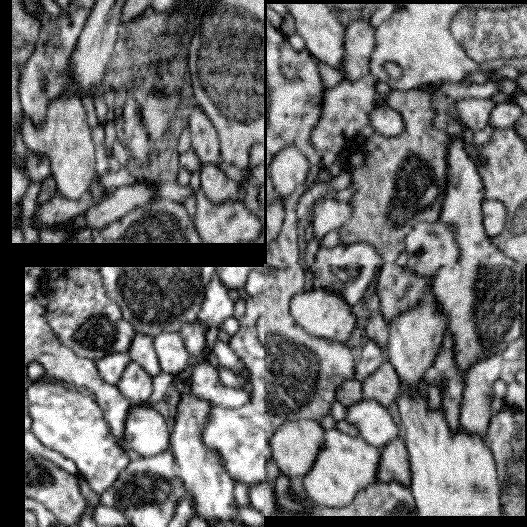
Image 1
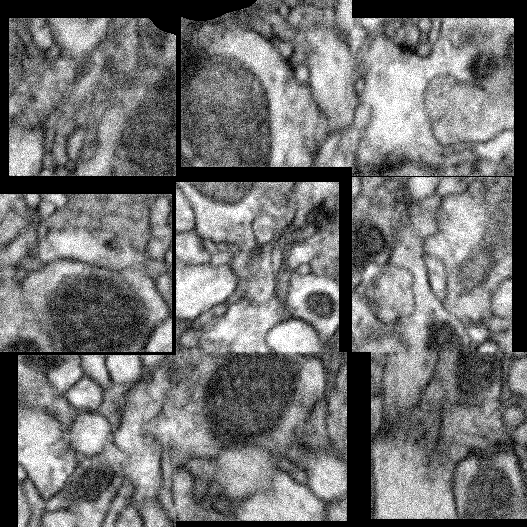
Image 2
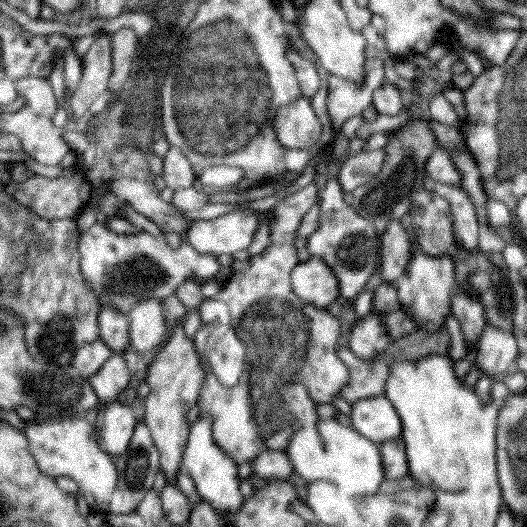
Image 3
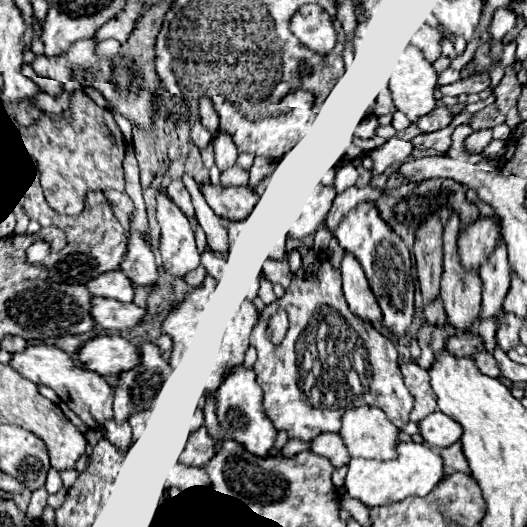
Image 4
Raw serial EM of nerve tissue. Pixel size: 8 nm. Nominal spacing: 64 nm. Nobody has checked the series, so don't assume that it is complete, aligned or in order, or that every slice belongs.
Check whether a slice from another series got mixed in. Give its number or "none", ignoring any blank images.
none

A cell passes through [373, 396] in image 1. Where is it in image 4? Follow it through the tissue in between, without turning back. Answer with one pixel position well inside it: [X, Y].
[431, 343]

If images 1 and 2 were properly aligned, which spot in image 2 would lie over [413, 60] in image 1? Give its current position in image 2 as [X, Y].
[383, 141]

